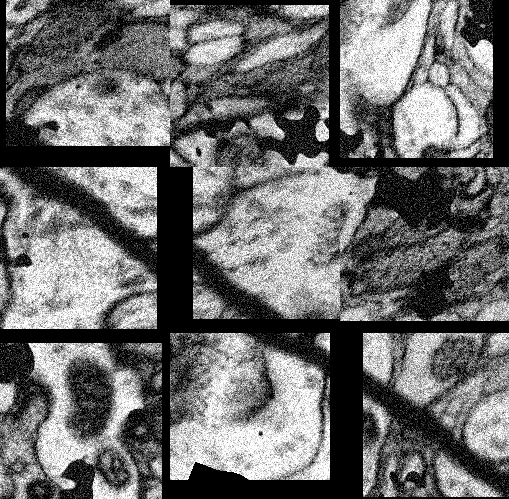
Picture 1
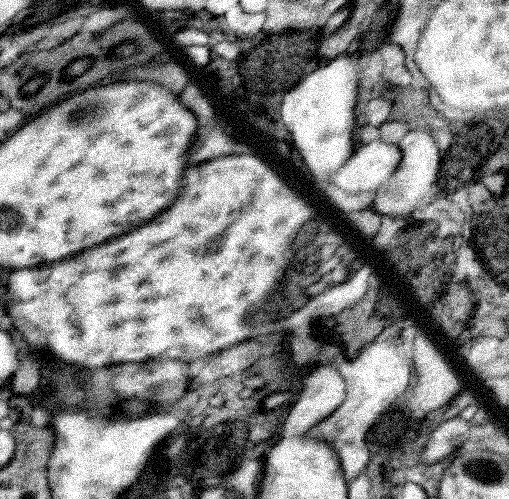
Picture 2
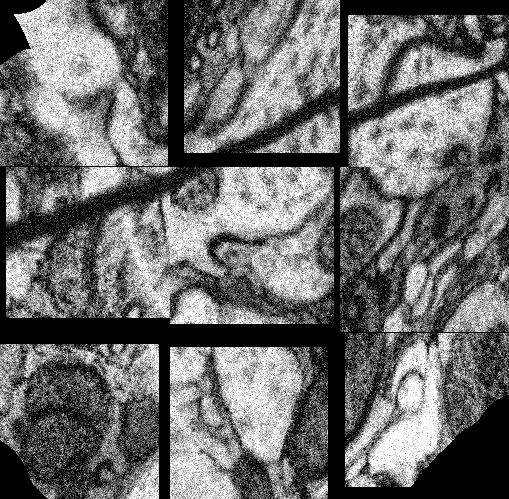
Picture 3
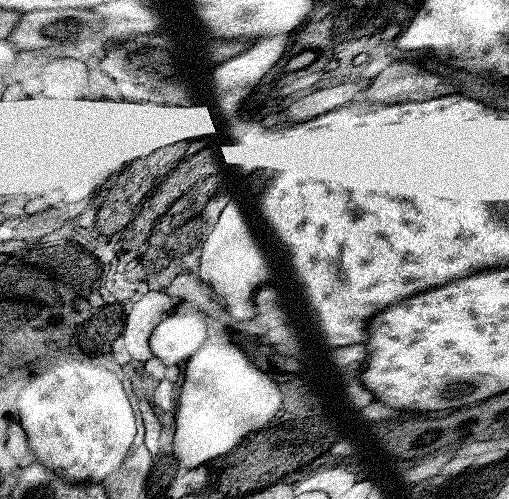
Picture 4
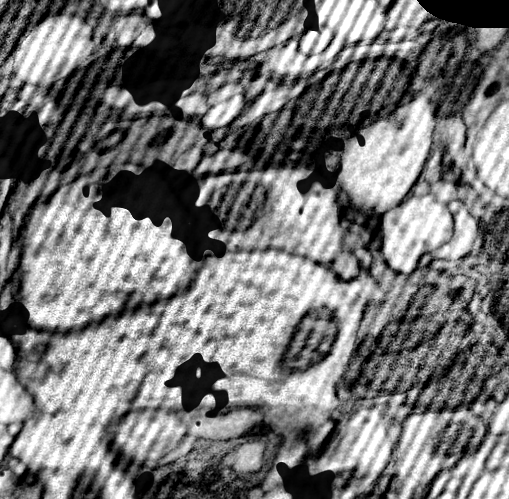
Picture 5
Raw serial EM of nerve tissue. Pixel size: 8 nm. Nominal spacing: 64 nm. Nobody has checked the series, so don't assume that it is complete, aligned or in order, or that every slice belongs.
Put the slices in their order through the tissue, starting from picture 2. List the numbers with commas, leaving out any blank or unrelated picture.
2, 4, 3, 5, 1

